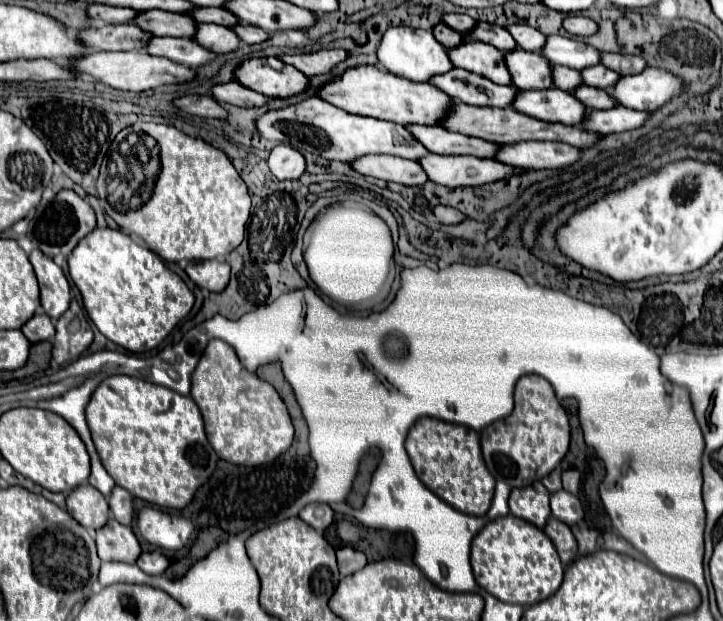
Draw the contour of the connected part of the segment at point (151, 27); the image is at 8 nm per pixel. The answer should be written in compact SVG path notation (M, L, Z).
M143 11L135 23L157 37L193 37L197 33L197 21L191 15L169 11Z

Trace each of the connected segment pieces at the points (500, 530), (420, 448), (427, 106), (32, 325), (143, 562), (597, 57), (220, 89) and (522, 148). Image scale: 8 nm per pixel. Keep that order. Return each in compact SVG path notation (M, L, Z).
M513 515L487 523L471 543L471 567L477 583L505 603L533 605L551 597L563 581L563 565L551 539L533 523Z
M421 417L411 427L405 441L405 449L411 457L417 477L437 497L441 497L443 501L447 501L451 507L459 509L461 513L483 517L489 511L493 491L495 491L495 479L487 471L485 461L481 459L481 445L479 445L477 431L463 425Z
M361 65L347 69L339 79L325 85L319 91L319 97L357 115L367 115L383 121L393 121L401 125L441 125L449 115L449 109L455 105L449 95L437 89L431 83L413 83L409 79L391 75L389 71L373 65Z
M37 311L21 329L25 333L25 337L31 341L31 343L39 343L39 341L47 341L47 339L53 339L55 335L55 327L53 327L53 321L49 319L49 315L45 315L43 311Z
M153 551L153 553L143 553L139 559L137 559L137 565L139 569L143 569L147 575L161 575L165 573L165 569L171 565L169 559L159 553L159 551Z
M549 35L541 55L545 55L553 65L565 65L579 71L601 63L601 51L589 47L581 39L571 39L563 35Z
M237 81L225 83L225 85L215 85L211 89L211 93L213 93L213 97L217 101L239 105L239 107L263 107L269 101L267 95L261 95L261 93L257 93L253 89L247 89L245 85L237 83Z
M521 141L515 145L503 145L497 153L501 163L509 163L525 169L565 169L581 157L577 147L559 141Z

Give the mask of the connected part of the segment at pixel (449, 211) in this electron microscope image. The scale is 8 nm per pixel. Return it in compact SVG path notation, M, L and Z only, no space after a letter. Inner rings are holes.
M445 205L435 207L435 217L439 223L445 223L445 225L455 225L465 219L465 215L461 215L461 211L457 211L453 207L445 207Z

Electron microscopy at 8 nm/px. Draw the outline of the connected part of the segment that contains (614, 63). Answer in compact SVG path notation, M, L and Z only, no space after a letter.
M603 53L603 65L611 67L613 71L617 71L623 77L637 75L647 67L645 59L641 59L637 55L615 55L615 53Z

